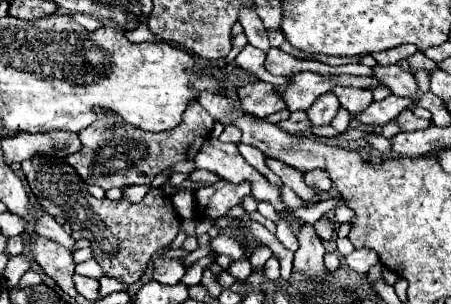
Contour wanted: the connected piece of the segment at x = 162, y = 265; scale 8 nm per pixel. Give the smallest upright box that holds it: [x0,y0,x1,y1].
[154,258,186,284]

